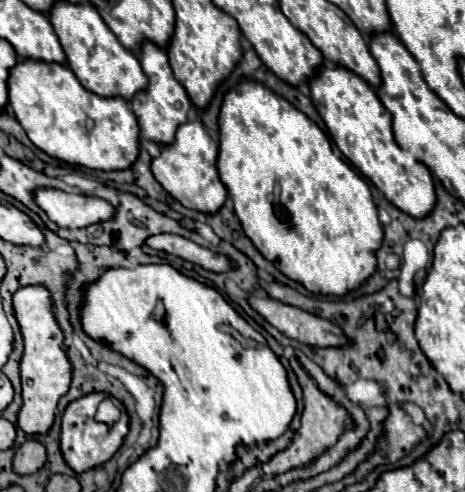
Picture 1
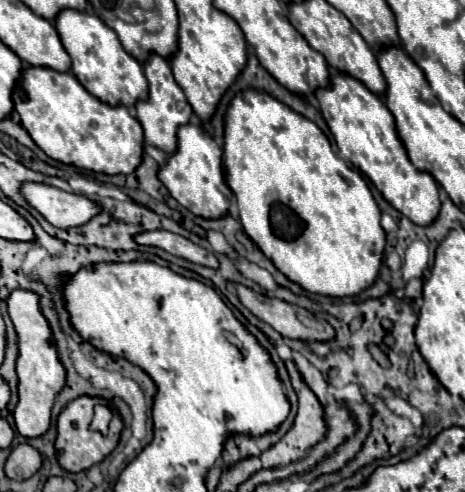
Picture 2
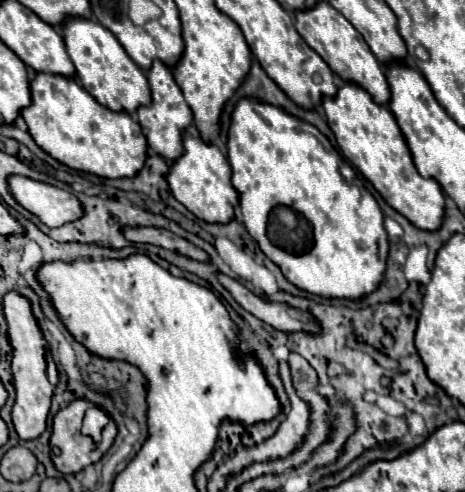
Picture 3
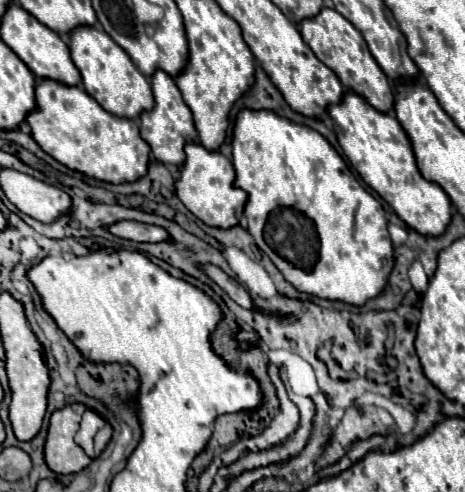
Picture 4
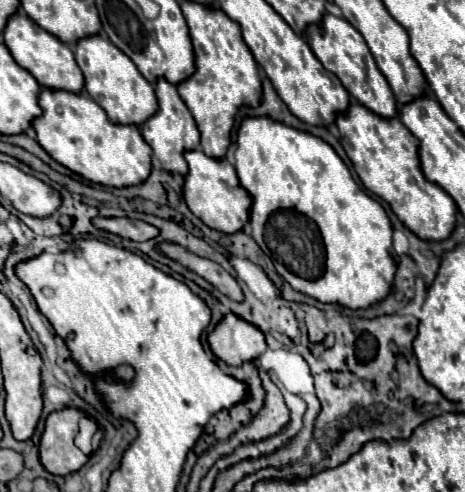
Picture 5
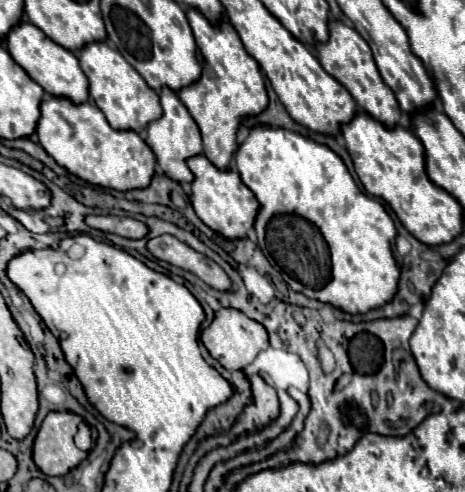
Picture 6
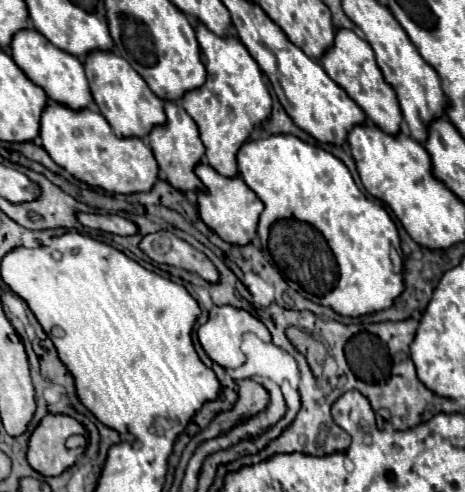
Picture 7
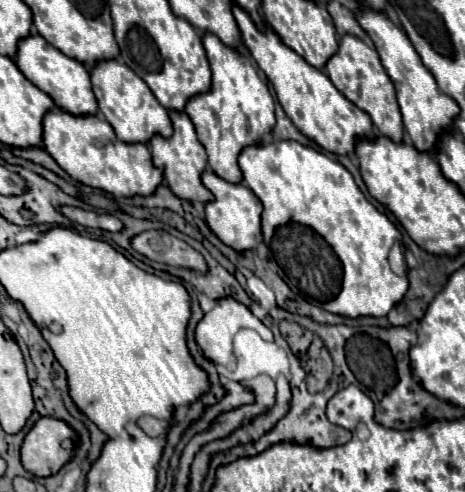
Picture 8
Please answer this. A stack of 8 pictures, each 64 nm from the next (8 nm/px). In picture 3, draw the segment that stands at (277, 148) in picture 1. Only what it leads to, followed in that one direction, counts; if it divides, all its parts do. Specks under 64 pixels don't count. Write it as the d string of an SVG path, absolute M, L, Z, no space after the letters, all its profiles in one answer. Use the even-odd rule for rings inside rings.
M244 98L232 114L228 162L232 166L232 186L240 192L244 226L260 250L282 270L288 282L322 298L358 300L378 290L390 250L384 214L356 172L340 158L318 128L302 124L282 108L256 104L254 100Z

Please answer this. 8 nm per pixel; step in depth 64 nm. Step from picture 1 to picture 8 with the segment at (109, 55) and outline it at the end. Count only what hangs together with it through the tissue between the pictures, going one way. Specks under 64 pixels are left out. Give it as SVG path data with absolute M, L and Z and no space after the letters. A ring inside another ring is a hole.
M102 60L90 70L90 76L100 112L104 120L116 128L116 136L120 136L120 140L140 140L140 144L148 144L156 132L160 132L160 136L168 136L168 132L172 132L172 124L168 124L168 110L154 98L146 82L126 64L118 60Z

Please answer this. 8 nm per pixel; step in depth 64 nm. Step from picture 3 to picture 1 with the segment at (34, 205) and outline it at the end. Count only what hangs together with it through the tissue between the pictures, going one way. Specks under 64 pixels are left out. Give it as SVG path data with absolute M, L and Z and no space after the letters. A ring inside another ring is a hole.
M38 188L32 192L32 198L60 228L86 228L114 214L114 208L102 198L68 194L56 188Z

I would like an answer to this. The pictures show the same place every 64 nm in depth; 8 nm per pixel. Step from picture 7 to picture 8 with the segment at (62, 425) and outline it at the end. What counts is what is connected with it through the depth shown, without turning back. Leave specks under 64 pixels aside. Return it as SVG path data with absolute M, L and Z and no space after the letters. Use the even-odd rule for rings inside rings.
M40 418L24 436L20 448L22 466L34 476L54 476L72 456L72 450L62 446L68 432L76 436L66 422L56 418Z

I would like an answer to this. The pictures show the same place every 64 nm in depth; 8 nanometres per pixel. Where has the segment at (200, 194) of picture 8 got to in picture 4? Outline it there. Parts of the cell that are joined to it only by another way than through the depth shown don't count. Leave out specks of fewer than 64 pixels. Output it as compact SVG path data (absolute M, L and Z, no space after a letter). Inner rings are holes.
M158 70L152 76L152 90L154 90L156 106L150 112L144 112L140 116L140 134L144 136L148 146L152 148L152 154L154 154L156 160L160 160L162 164L182 166L184 158L186 158L184 156L186 142L194 142L198 138L196 128L194 128L194 120L192 120L192 112L184 104L178 86L174 84L174 80L166 72Z

